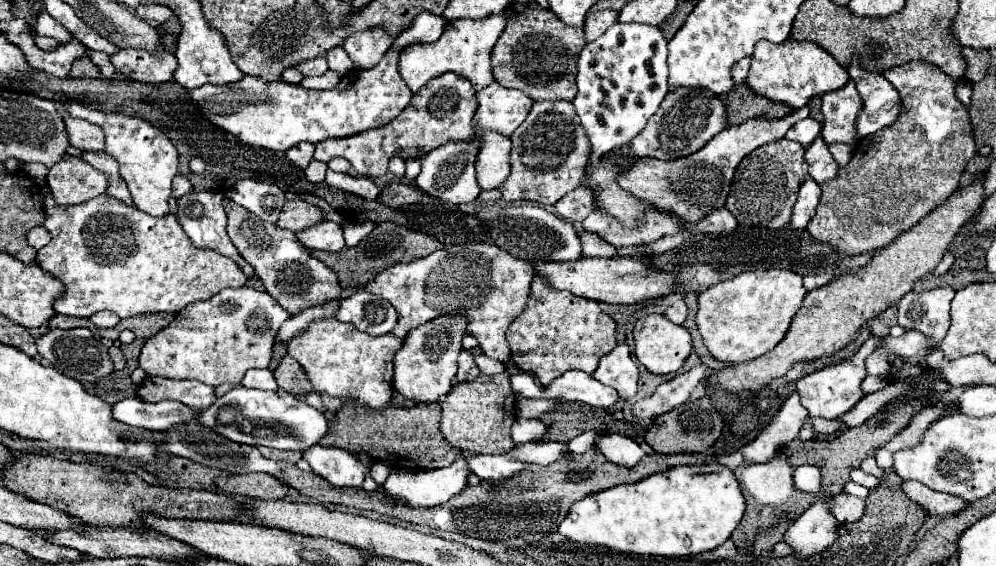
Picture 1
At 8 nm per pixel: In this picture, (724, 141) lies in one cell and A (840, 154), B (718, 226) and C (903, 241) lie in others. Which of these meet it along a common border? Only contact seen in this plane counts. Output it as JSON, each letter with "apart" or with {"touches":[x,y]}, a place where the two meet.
{"A":"apart","B":{"touches":[706,214]},"C":"apart"}

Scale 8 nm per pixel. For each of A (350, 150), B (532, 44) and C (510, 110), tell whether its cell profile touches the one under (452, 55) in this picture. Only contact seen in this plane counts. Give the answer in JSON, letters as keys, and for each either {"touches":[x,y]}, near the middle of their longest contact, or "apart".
{"A":{"touches":[453,73]},"B":{"touches":[494,45]},"C":{"touches":[485,86]}}

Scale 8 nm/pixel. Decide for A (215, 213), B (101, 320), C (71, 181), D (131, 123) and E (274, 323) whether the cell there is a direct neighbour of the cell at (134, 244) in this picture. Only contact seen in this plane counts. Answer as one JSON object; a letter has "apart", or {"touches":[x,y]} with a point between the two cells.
{"A":{"touches":[210,248]},"B":{"touches":[106,310]},"C":{"touches":[71,204]},"D":{"touches":[151,214]},"E":{"touches":[209,298]}}

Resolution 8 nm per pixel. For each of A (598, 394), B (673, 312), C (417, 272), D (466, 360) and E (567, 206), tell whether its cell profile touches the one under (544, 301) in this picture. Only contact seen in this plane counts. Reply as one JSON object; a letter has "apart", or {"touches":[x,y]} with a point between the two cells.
{"A":{"touches":[567,371]},"B":"apart","C":{"touches":[515,319]},"D":"apart","E":"apart"}

